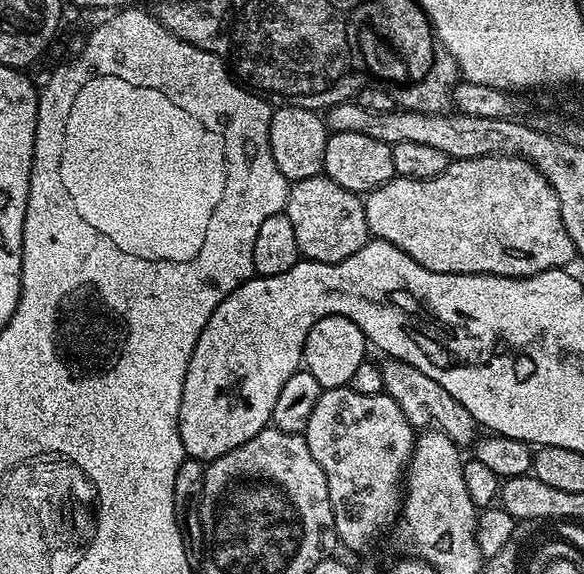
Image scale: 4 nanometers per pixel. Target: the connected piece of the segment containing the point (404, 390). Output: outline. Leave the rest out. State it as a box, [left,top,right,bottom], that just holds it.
[380,359,479,447]

